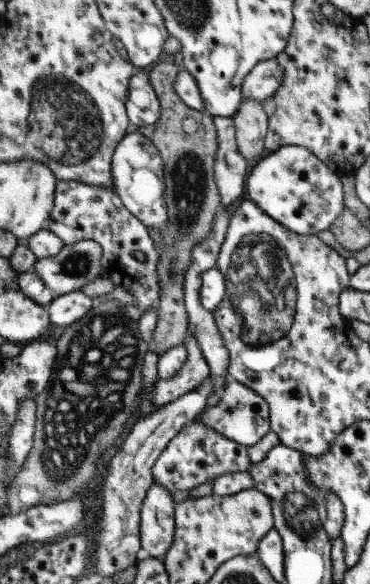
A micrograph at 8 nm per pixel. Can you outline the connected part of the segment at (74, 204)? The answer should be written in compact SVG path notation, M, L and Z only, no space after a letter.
M59 181L59 187L56 189L56 205L52 209L47 228L53 230L53 233L56 233L66 245L87 239L98 241L104 247L103 276L110 279L114 287L127 284L126 289L130 289L136 297L136 307L143 311L143 318L147 316L150 308L157 307L158 310L162 298L161 278L158 274L160 251L155 247L155 241L151 239L147 225L129 211L120 195L111 188L80 181Z

